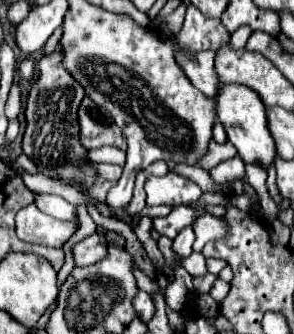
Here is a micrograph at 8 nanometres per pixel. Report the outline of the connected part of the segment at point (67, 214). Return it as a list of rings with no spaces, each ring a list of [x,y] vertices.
[[[38,194],[38,200],[34,204],[48,216],[54,216],[54,218],[60,218],[60,220],[72,220],[72,222],[78,220],[76,206],[68,204],[66,200],[58,198],[54,194]]]

